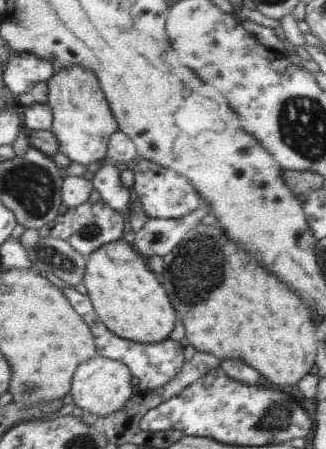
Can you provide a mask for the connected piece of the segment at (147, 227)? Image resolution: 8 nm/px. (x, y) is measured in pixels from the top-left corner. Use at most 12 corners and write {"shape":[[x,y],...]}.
{"shape":[[199,209],[175,219],[148,218],[129,234],[135,250],[148,256],[173,252],[183,234],[211,213]]}

